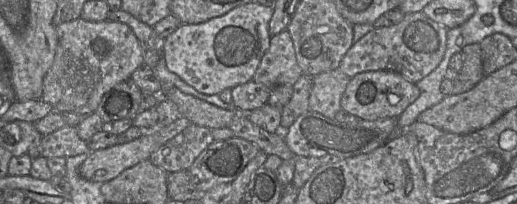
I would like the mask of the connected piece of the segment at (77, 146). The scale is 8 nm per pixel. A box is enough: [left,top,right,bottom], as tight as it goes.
[39,125,90,157]

